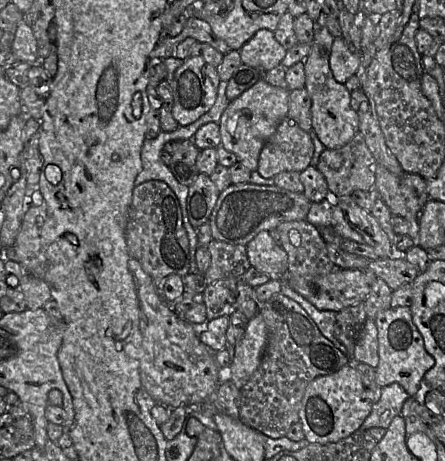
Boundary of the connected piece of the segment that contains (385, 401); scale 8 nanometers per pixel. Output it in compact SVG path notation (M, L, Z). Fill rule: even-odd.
M399 383L383 386L379 401L372 405L371 413L357 431L367 431L372 427L387 429L394 417L401 416L403 404L409 397Z

